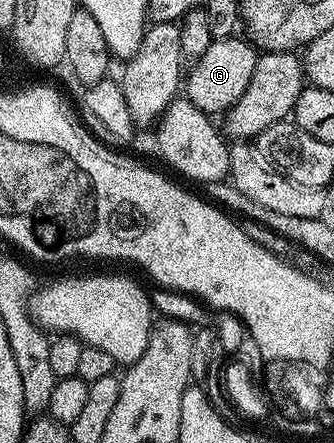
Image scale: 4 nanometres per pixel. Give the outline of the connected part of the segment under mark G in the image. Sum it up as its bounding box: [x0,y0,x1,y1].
[185,36,258,116]

